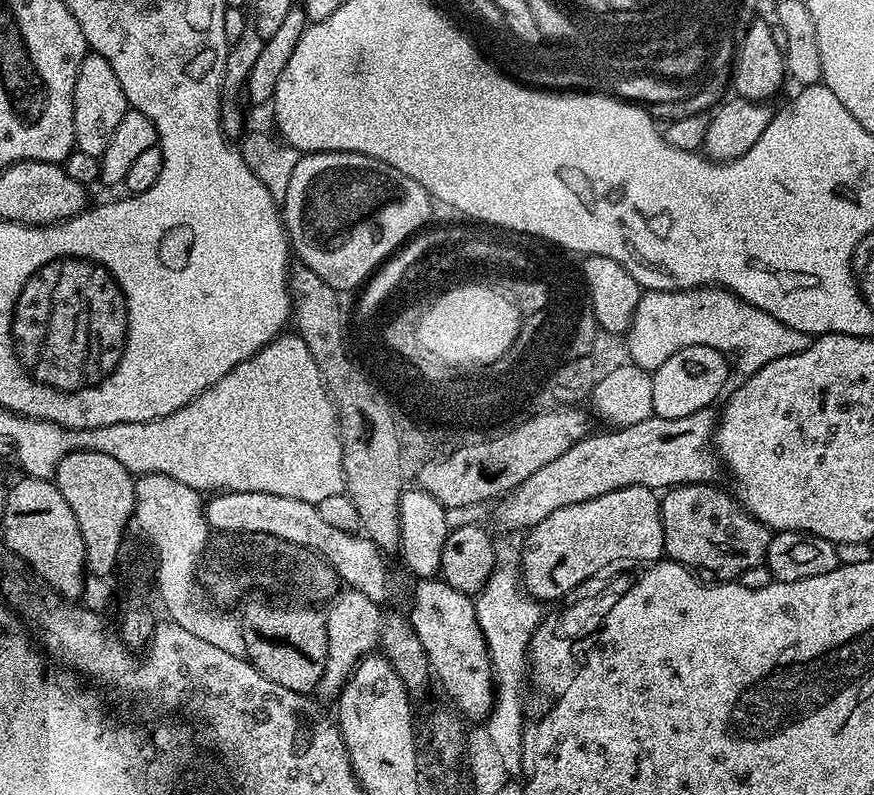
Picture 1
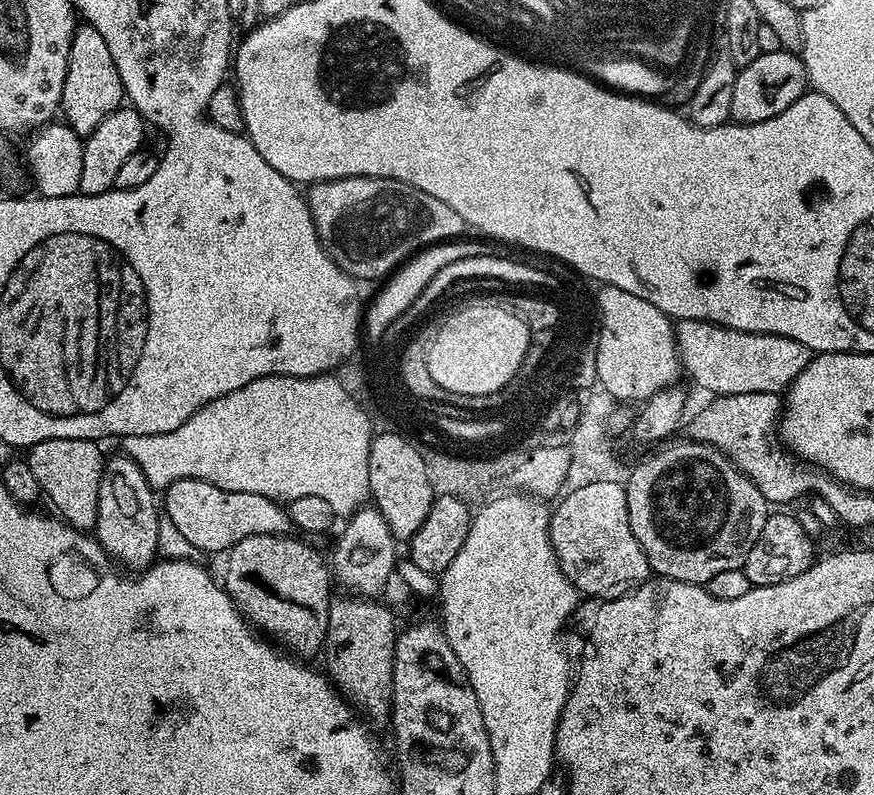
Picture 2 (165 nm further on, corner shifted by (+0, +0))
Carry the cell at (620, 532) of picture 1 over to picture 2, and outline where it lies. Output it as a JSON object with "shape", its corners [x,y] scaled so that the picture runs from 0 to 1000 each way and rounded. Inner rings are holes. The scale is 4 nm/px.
{"shape":[[[675,606],[642,623],[638,633],[627,652],[627,672],[643,722],[648,722],[660,746],[682,752],[699,746],[704,735],[719,737],[743,728],[741,703],[735,687],[730,687],[730,677],[725,677],[725,667],[721,667],[713,609]]]}

